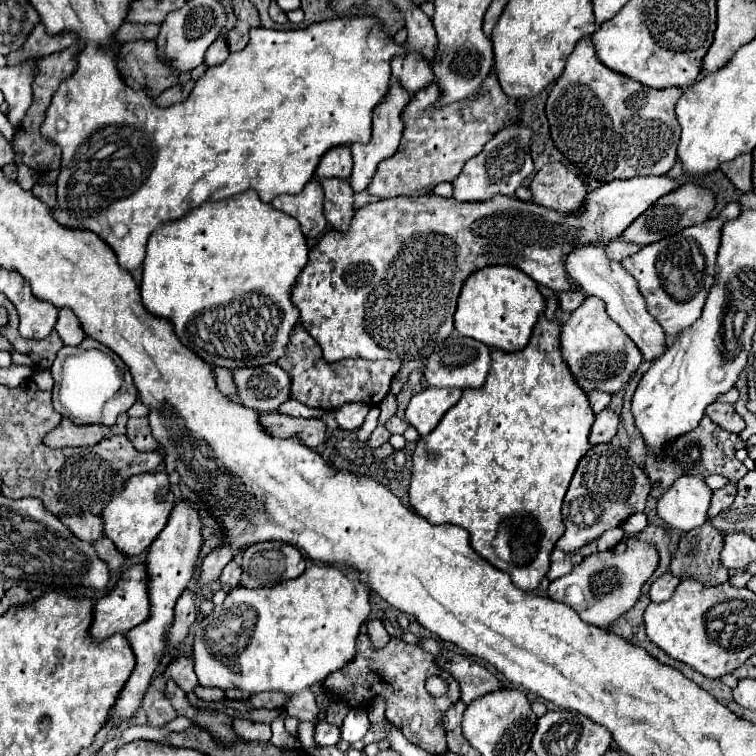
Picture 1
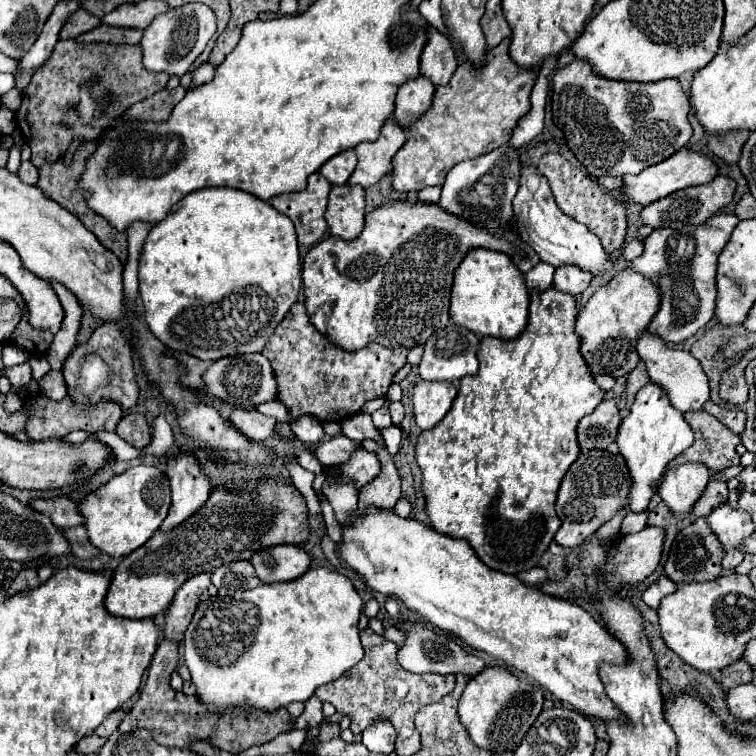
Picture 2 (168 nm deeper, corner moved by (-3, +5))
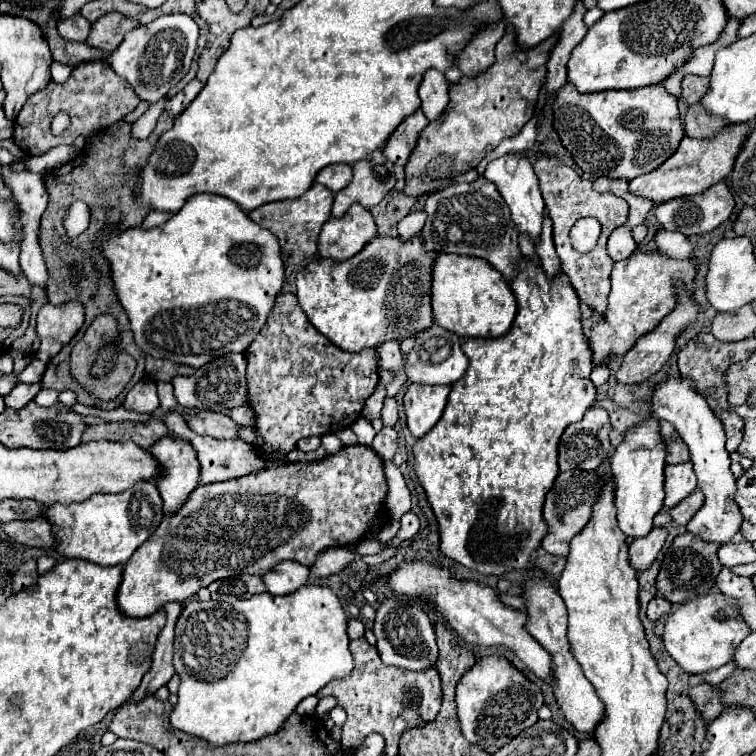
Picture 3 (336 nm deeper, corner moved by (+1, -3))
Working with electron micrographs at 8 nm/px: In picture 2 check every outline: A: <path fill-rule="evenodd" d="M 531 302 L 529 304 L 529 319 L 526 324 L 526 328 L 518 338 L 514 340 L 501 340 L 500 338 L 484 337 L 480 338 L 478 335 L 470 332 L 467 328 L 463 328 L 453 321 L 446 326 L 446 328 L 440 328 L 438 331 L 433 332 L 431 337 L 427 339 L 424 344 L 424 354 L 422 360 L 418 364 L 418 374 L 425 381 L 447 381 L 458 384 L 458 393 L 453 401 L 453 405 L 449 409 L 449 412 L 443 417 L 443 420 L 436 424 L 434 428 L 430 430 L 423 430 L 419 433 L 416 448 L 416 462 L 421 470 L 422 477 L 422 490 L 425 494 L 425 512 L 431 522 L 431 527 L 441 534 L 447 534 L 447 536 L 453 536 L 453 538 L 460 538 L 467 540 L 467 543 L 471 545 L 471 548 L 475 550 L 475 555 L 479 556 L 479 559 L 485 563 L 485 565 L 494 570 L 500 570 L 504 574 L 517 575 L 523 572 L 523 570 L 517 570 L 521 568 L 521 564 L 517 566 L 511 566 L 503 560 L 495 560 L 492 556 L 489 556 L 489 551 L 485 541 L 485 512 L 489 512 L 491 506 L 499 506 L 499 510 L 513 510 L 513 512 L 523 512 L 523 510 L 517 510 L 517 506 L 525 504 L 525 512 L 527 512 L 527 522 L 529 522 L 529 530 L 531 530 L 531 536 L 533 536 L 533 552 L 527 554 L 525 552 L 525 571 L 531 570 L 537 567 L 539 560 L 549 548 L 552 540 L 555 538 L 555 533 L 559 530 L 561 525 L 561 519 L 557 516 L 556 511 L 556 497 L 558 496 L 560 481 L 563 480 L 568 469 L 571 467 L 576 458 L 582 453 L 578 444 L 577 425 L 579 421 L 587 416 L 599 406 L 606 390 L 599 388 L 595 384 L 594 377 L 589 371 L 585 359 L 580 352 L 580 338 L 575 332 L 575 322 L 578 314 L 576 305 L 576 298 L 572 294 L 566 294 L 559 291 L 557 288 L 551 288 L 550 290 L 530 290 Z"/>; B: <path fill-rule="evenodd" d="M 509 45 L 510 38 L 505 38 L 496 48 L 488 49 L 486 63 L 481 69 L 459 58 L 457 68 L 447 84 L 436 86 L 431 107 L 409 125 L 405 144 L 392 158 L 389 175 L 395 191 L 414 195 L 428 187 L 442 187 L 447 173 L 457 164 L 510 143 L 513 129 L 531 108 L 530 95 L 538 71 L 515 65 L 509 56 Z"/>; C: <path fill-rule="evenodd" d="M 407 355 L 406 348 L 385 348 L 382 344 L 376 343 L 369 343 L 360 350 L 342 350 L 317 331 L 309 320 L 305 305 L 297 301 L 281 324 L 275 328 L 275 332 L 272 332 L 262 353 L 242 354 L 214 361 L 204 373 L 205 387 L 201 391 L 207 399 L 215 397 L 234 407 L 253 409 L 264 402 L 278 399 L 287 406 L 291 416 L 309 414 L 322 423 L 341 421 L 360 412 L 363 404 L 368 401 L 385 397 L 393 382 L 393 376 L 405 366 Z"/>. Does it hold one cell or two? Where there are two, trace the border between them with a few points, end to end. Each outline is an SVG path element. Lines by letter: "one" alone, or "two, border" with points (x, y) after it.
A: two, border (481, 338), (476, 351), (478, 360), (477, 370), (473, 374), (465, 375), (458, 384)
B: one
C: two, border (262, 352), (274, 372), (278, 398)

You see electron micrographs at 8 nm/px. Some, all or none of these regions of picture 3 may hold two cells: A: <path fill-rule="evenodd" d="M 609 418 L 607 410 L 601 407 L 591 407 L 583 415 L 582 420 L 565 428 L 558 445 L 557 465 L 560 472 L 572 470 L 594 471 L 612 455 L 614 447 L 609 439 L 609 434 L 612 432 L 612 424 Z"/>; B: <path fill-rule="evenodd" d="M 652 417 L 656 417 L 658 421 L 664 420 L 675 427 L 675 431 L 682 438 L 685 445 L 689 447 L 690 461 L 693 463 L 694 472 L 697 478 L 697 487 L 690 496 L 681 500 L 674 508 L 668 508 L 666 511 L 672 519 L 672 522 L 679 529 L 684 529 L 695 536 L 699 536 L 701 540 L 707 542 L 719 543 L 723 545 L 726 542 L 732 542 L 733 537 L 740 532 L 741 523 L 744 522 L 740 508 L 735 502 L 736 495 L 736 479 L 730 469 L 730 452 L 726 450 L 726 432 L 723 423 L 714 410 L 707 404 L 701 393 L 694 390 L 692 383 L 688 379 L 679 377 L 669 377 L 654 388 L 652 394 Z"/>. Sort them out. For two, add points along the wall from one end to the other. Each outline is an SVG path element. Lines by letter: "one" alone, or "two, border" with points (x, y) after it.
A: one
B: two, border (696, 489), (703, 496), (702, 505), (688, 520), (684, 529)

